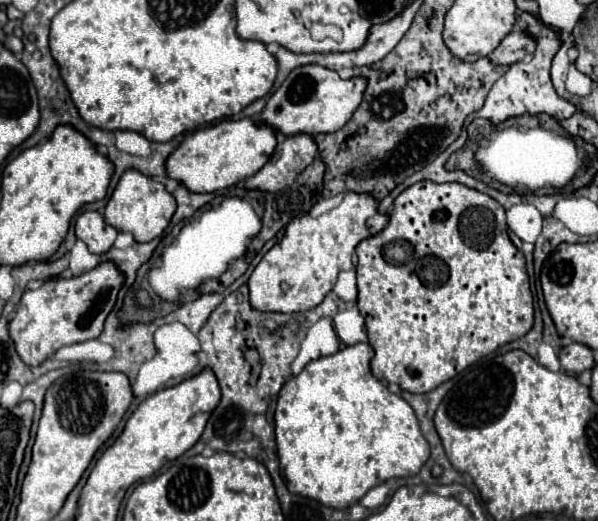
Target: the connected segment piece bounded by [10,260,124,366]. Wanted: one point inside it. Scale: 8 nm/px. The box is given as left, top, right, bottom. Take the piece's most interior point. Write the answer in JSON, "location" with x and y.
{"location":[63,311]}

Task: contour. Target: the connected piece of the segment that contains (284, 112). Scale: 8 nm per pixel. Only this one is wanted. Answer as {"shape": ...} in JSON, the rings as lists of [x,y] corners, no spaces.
{"shape":[[[318,64],[298,66],[288,74],[282,86],[270,96],[264,112],[258,116],[258,122],[270,124],[272,128],[288,136],[298,132],[306,132],[306,134],[336,132],[352,118],[354,110],[360,106],[366,86],[368,80],[364,76],[354,76],[344,80],[338,76],[338,72]]]}

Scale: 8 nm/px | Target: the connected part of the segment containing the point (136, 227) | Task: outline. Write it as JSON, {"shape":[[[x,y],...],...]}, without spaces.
{"shape":[[[126,170],[106,204],[104,218],[118,232],[132,232],[136,242],[150,242],[166,230],[174,212],[176,212],[176,200],[166,190],[164,184],[148,178],[146,174],[140,174],[138,170]]]}

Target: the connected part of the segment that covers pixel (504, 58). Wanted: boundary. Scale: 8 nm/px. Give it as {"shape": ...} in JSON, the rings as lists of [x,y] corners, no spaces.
{"shape":[[[514,28],[504,40],[502,44],[490,54],[490,60],[494,64],[514,64],[518,60],[522,60],[528,52],[532,54],[536,50],[536,38],[532,34],[528,34],[524,28]]]}

